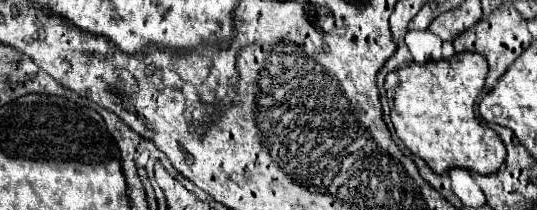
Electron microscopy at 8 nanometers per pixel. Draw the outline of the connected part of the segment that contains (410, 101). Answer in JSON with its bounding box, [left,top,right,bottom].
[385,52,505,174]

